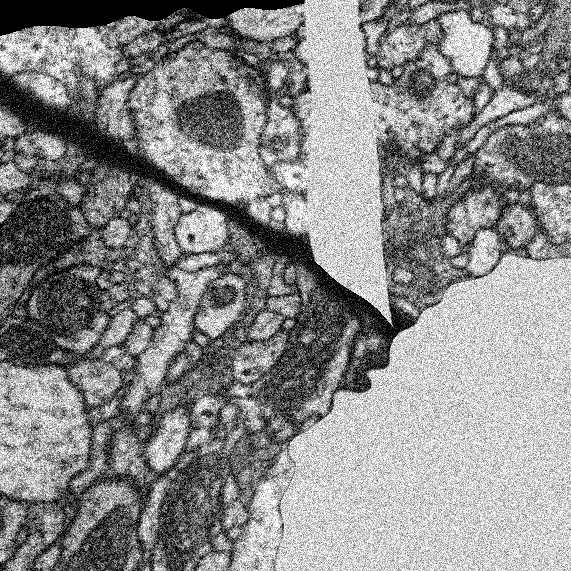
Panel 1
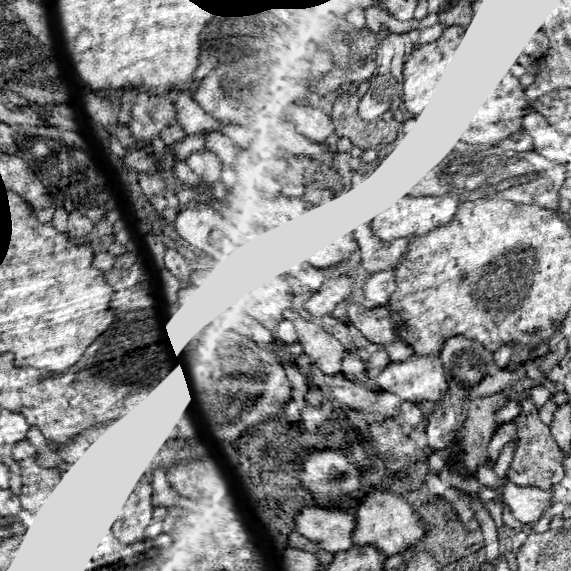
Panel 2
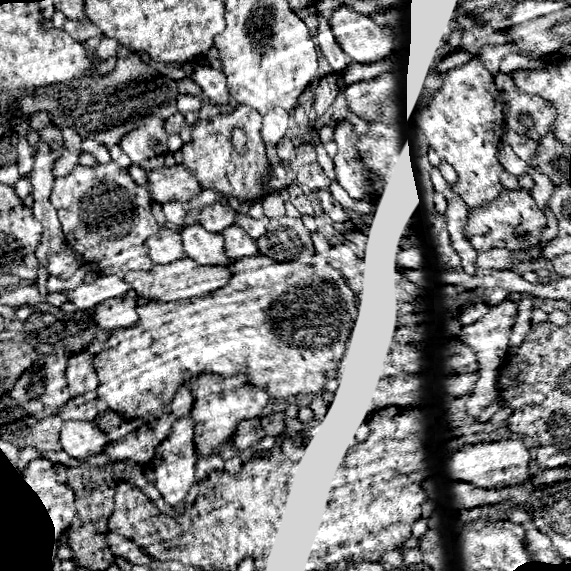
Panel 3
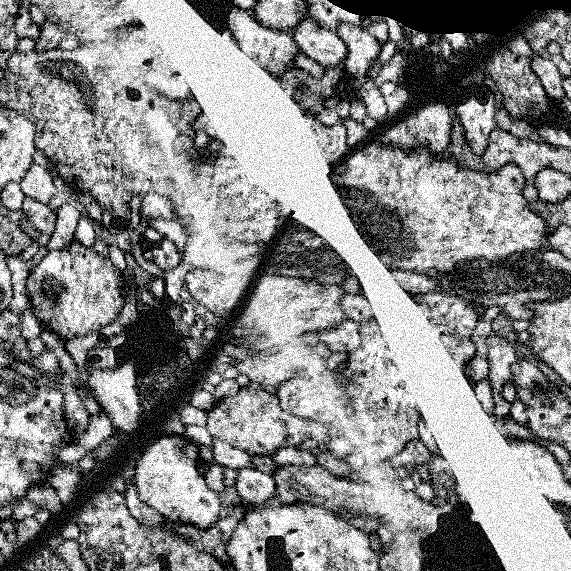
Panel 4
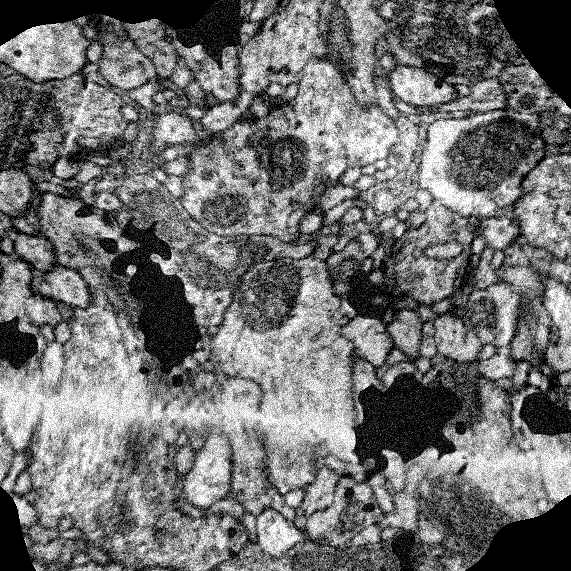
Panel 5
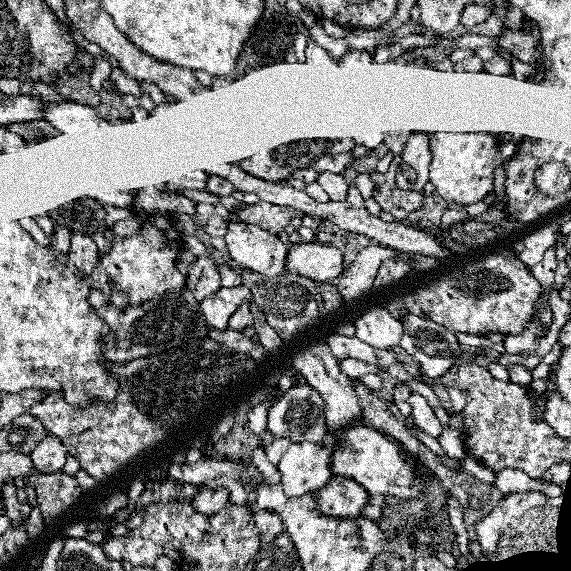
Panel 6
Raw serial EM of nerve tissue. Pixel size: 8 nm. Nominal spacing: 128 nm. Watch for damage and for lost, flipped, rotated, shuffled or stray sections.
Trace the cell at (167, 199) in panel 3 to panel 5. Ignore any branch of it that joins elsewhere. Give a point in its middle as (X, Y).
(450, 337)

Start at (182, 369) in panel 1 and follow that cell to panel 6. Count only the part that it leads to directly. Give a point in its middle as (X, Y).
(149, 197)

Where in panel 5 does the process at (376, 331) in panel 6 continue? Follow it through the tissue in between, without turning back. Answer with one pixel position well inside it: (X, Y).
(264, 180)

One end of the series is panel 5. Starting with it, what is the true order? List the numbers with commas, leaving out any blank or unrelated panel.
5, 3, 4, 6, 2, 1

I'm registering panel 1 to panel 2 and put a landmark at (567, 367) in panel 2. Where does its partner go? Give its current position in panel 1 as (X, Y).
(273, 46)

